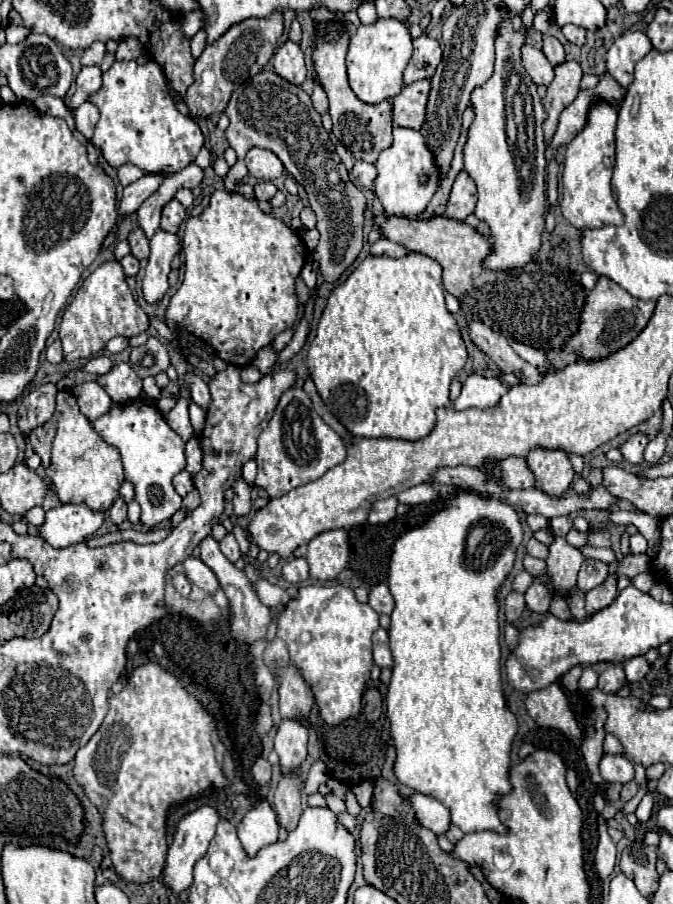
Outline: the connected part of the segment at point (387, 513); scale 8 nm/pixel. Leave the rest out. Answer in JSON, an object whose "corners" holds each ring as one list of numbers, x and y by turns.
{"corners":[[394,496,386,498,386,500,378,500,372,506,370,514,368,514,368,522,370,524,386,524,386,522,390,522,394,518,394,514,396,514,396,504,398,504,398,500]]}

